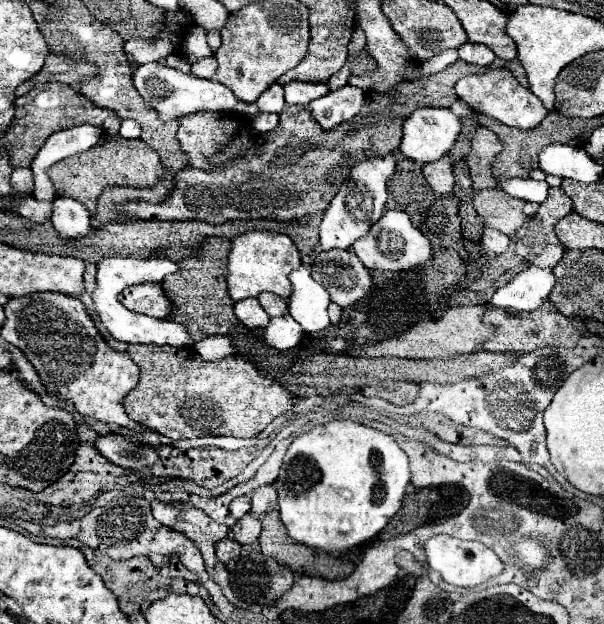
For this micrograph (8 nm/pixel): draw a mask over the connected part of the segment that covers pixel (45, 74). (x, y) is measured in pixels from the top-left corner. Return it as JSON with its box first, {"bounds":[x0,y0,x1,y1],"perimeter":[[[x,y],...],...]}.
{"bounds":[16,54,96,96],"perimeter":[[[50,54],[46,58],[46,64],[42,66],[42,70],[16,88],[16,96],[24,96],[36,84],[44,84],[44,82],[76,84],[80,80],[86,80],[88,76],[90,78],[96,76],[96,66],[94,64],[90,64],[90,62],[74,62],[74,60],[68,60],[64,56]]]}

